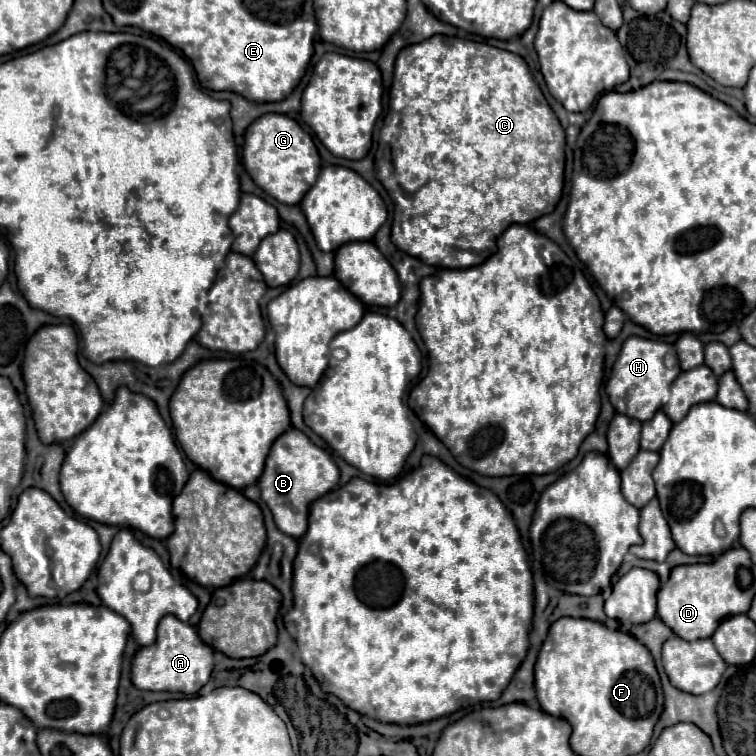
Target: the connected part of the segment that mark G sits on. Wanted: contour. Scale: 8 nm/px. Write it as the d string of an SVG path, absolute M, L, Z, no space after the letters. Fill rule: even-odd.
M266 113L246 129L242 163L258 187L286 205L298 205L320 171L320 155L312 137L294 119L280 113Z

